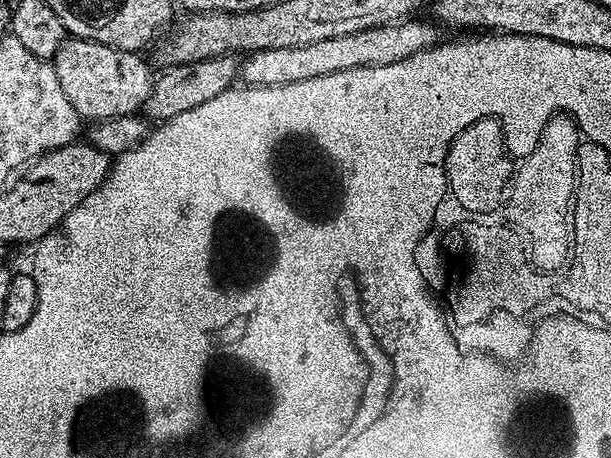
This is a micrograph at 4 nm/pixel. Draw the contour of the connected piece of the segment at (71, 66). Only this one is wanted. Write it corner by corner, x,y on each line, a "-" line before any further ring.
72,38
56,51
54,67
58,82
62,82
62,91
70,98
70,106
74,106
85,121
95,122
131,116
143,109
154,83
154,72
142,57
93,40

